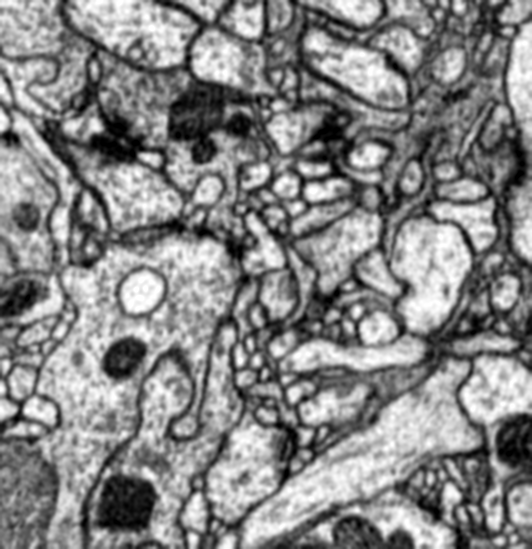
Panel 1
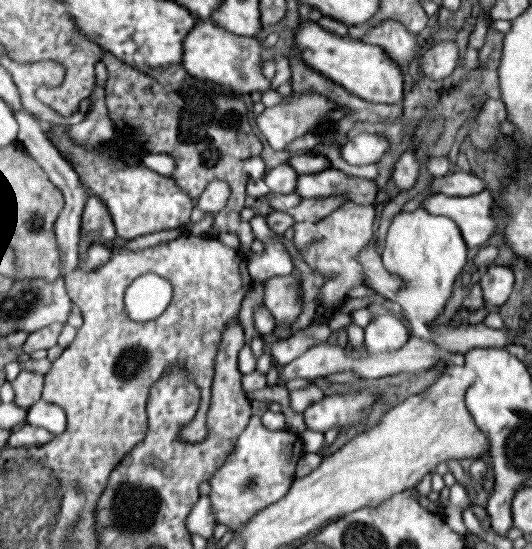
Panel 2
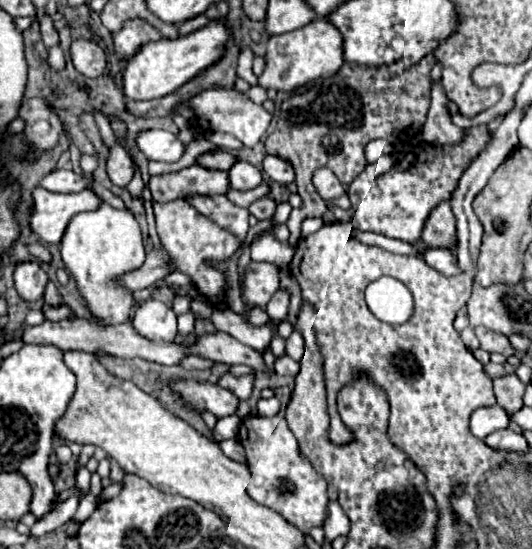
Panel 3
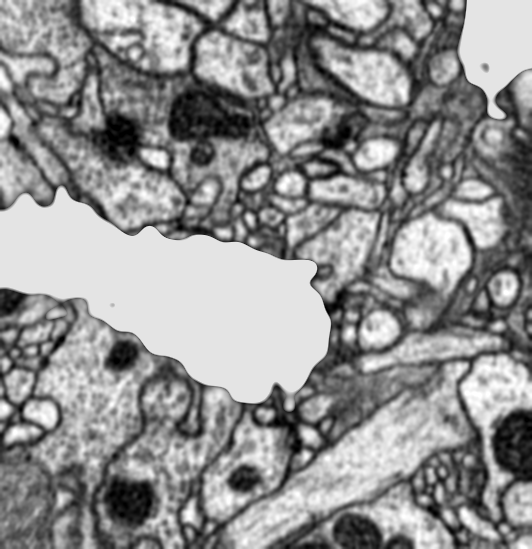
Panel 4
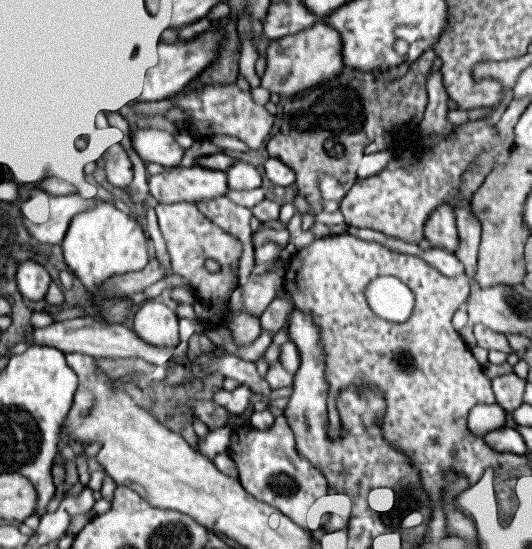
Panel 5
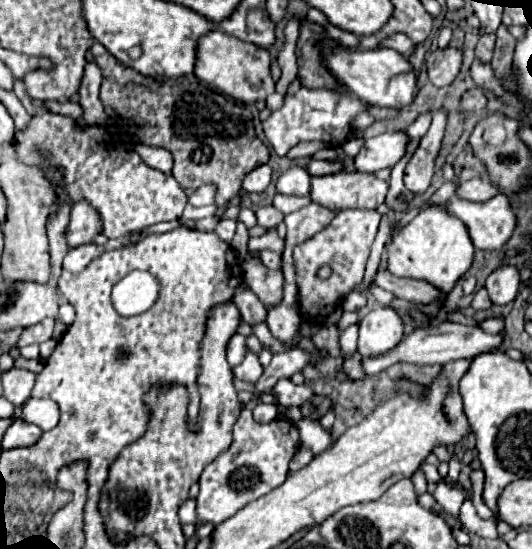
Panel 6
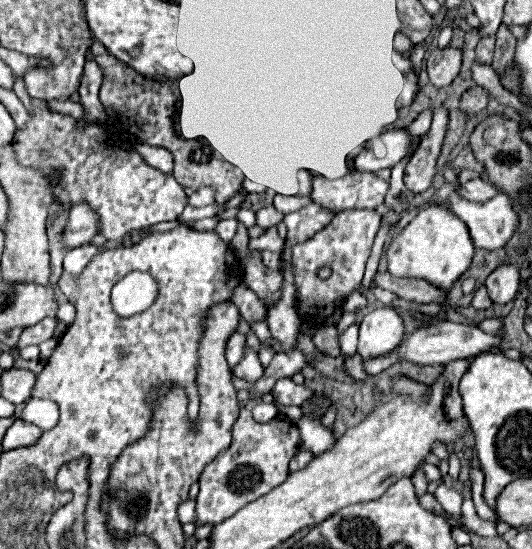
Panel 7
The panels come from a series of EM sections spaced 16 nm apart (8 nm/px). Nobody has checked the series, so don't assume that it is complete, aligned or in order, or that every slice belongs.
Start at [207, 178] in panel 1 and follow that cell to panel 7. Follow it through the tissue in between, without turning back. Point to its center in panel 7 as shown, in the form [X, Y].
[204, 197]

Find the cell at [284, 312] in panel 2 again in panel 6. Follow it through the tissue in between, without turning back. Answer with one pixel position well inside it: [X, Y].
[267, 284]

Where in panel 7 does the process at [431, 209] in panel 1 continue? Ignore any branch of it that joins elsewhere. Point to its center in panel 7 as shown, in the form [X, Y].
[492, 225]

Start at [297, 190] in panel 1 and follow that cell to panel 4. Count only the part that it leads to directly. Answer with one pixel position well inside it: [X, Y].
[293, 183]

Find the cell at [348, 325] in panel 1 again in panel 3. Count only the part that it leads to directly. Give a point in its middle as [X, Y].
[185, 323]

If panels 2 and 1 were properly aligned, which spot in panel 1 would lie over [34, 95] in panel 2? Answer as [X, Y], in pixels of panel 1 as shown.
[27, 90]

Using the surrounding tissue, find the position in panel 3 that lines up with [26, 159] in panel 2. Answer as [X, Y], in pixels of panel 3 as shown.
[509, 162]

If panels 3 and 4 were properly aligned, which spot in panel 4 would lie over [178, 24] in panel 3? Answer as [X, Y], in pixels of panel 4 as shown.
[356, 32]

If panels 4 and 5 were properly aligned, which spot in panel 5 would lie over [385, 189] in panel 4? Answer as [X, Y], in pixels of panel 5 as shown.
[150, 183]

